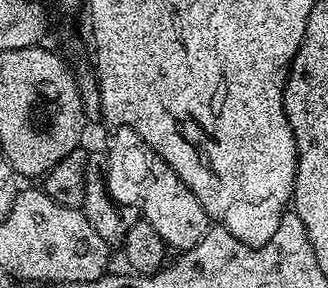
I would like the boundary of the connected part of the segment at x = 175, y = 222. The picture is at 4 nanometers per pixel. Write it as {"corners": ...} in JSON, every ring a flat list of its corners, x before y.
{"corners":[[117,126,111,133,112,139,106,147,106,181,112,199,138,207,141,219,160,233,165,247,187,248,201,242,209,232,210,219,202,204,198,204,198,196,194,196,178,172,174,172,174,168,170,168,170,164,166,164,166,160,162,160,162,156,138,136,138,132,129,126]]}

